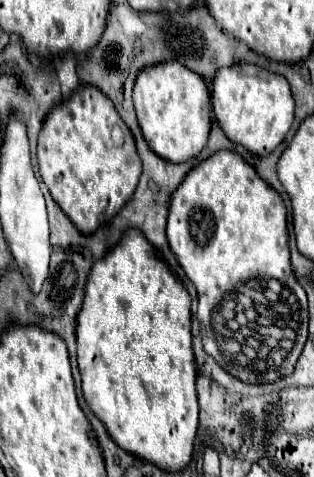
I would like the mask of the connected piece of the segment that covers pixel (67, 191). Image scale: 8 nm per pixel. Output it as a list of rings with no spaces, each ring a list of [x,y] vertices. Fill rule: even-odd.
[[[80,85],[68,101],[62,101],[48,113],[38,137],[38,167],[52,199],[62,207],[80,233],[92,233],[108,223],[134,195],[140,181],[140,157],[136,153],[134,137],[120,119],[112,101],[94,85]]]

